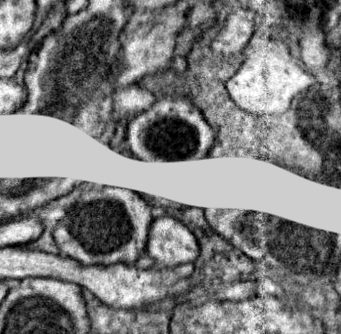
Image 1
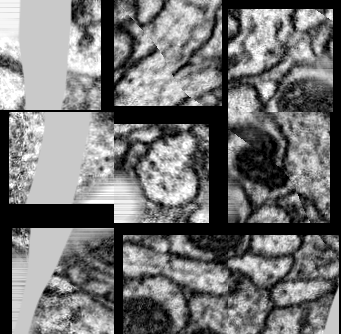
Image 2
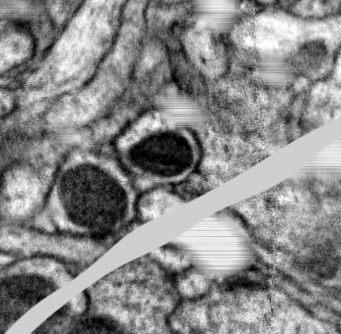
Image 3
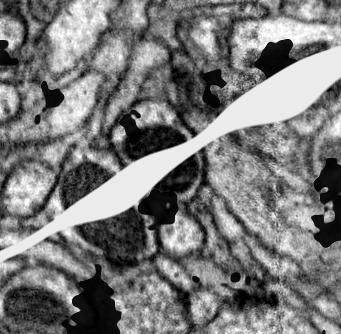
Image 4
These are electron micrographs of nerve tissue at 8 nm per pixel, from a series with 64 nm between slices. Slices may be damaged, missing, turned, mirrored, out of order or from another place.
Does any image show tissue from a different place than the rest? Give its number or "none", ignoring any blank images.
none

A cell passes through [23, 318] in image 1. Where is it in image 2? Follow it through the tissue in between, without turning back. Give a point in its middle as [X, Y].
[147, 312]

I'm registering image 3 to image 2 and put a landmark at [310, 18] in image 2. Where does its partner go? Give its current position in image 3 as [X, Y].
[97, 107]

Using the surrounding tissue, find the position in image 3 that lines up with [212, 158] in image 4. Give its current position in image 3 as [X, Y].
[206, 150]

